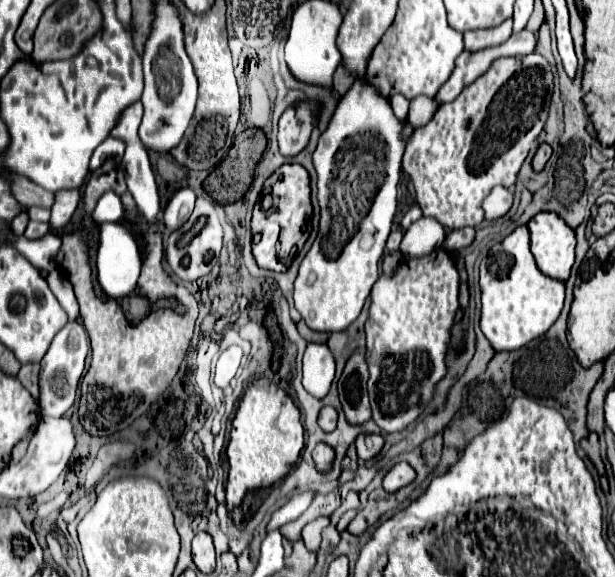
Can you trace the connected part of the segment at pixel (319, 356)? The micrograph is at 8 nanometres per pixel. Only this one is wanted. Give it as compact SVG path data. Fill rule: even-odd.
M308 344L302 360L302 370L304 388L316 398L324 398L336 372L336 362L330 348L326 344Z

